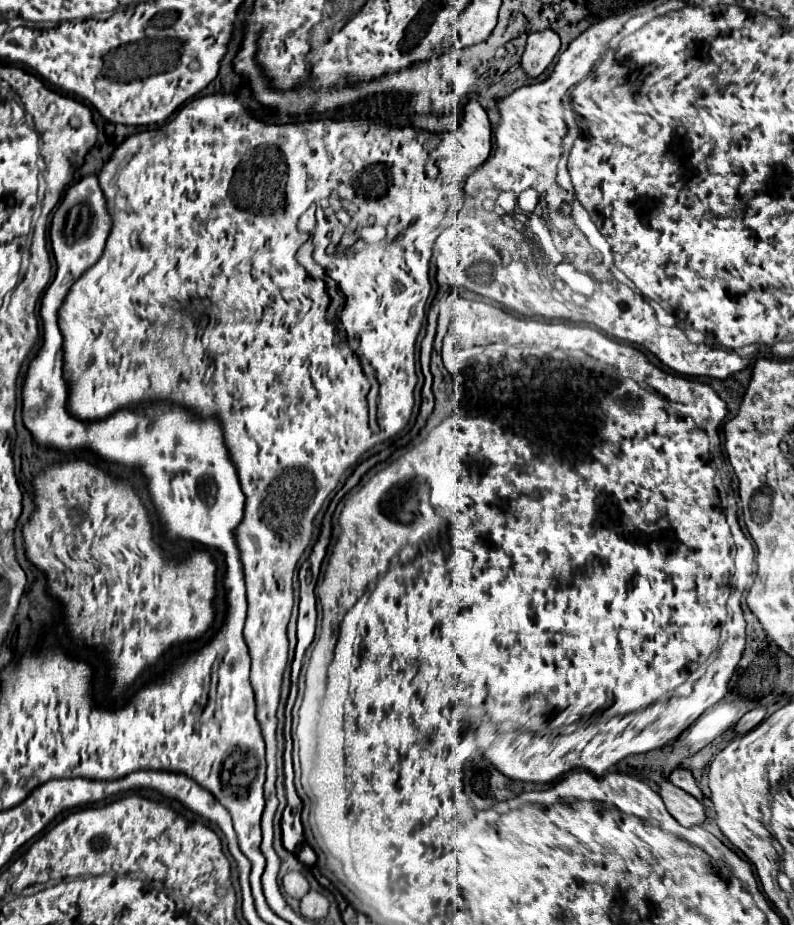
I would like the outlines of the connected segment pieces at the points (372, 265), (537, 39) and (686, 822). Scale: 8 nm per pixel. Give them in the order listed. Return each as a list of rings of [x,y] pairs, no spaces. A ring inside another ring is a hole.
[[[213,94],[213,96],[189,100],[187,104],[183,104],[175,112],[175,116],[171,116],[163,124],[150,124],[137,128],[137,132],[133,136],[129,136],[127,140],[115,147],[109,164],[97,174],[99,184],[101,184],[105,194],[107,207],[111,210],[115,222],[113,222],[113,230],[107,238],[107,246],[105,246],[103,256],[99,258],[99,262],[95,266],[91,266],[73,284],[73,288],[71,288],[71,292],[63,304],[63,310],[59,312],[59,326],[63,332],[63,350],[65,350],[65,372],[67,372],[67,380],[71,382],[69,408],[73,412],[73,416],[79,420],[101,420],[101,418],[111,416],[119,408],[131,406],[135,402],[163,398],[163,400],[171,400],[171,402],[177,400],[179,404],[183,402],[189,408],[203,412],[203,416],[211,416],[211,412],[219,416],[223,432],[225,432],[227,448],[229,448],[229,452],[235,460],[237,472],[239,472],[243,494],[247,496],[245,520],[239,524],[235,534],[239,540],[241,560],[243,560],[243,568],[245,568],[245,584],[247,584],[247,600],[249,600],[249,612],[247,612],[247,624],[245,624],[245,642],[249,646],[249,654],[251,654],[251,662],[253,662],[251,664],[251,688],[255,692],[257,720],[261,724],[261,732],[263,732],[265,746],[267,746],[267,768],[275,768],[275,728],[277,728],[275,712],[277,712],[277,704],[279,704],[281,678],[283,678],[283,672],[287,666],[287,650],[289,650],[287,624],[289,624],[289,616],[291,616],[291,608],[293,608],[295,564],[301,558],[303,550],[311,542],[313,518],[321,510],[325,498],[337,486],[341,474],[351,464],[355,464],[363,452],[367,452],[369,448],[379,444],[379,436],[380,443],[396,438],[407,426],[409,416],[413,412],[414,389],[418,382],[417,374],[415,374],[415,340],[419,336],[419,330],[421,330],[421,324],[425,318],[425,304],[427,304],[429,290],[431,290],[431,284],[429,284],[431,250],[433,250],[437,236],[451,224],[451,218],[455,216],[455,206],[459,206],[463,200],[463,186],[459,182],[459,152],[461,152],[459,148],[449,146],[449,132],[427,134],[427,132],[419,132],[413,128],[389,128],[389,126],[381,126],[381,124],[367,124],[361,120],[353,120],[353,122],[349,122],[349,120],[341,120],[341,122],[337,122],[337,120],[309,120],[309,122],[285,124],[285,126],[275,126],[275,124],[265,126],[265,121],[243,108],[235,96]],[[323,198],[329,198],[329,208],[319,206],[319,202]],[[385,200],[397,204],[395,208],[399,208],[397,214],[393,214],[393,218],[397,222],[389,222],[389,226],[387,226],[387,236],[377,244],[363,244],[361,240],[357,240],[349,248],[341,246],[341,236],[345,234],[345,228],[341,226],[341,222],[337,220],[335,214],[339,210],[343,210],[343,202],[385,202]],[[311,204],[317,206],[317,230],[331,232],[331,236],[329,236],[331,244],[329,246],[317,244],[315,254],[323,254],[323,270],[331,280],[337,282],[337,292],[345,300],[341,304],[339,312],[343,312],[343,306],[349,306],[349,308],[355,306],[355,318],[351,322],[353,322],[353,328],[357,326],[361,332],[353,330],[353,328],[351,328],[351,332],[347,332],[347,324],[343,324],[345,330],[341,330],[339,312],[333,318],[331,318],[333,312],[327,312],[327,308],[331,308],[327,304],[327,300],[329,300],[327,282],[325,280],[313,280],[307,274],[307,270],[295,260],[297,250],[309,240],[307,234],[303,240],[303,234],[299,232],[297,222],[299,222],[301,214]],[[343,336],[347,336],[349,340],[357,340],[357,352],[361,356],[365,356],[375,370],[375,378],[379,382],[379,398],[377,398],[379,400],[379,418],[377,418],[379,430],[377,432],[373,432],[369,422],[367,422],[367,394],[369,394],[371,384],[363,376],[361,362],[359,362],[359,358],[355,358],[355,352],[351,350],[351,346],[343,344]],[[323,446],[325,446],[325,450],[329,446],[329,454],[327,452],[319,454],[319,448],[323,448]]]
[[[543,30],[543,32],[533,32],[527,38],[527,46],[521,58],[521,66],[525,70],[527,76],[535,78],[541,76],[553,62],[555,54],[559,52],[559,36],[551,30]]]
[[[665,780],[661,784],[661,790],[659,790],[665,806],[667,806],[667,812],[671,812],[671,816],[685,828],[689,826],[697,826],[697,824],[703,824],[705,822],[705,810],[703,810],[703,804],[699,800],[695,800],[693,796],[689,796],[687,792],[683,792],[681,788],[673,786],[669,780]]]

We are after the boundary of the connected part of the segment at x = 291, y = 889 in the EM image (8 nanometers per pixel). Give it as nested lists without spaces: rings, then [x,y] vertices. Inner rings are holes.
[[[287,872],[283,876],[283,890],[293,898],[303,898],[309,892],[309,884],[301,872]]]

